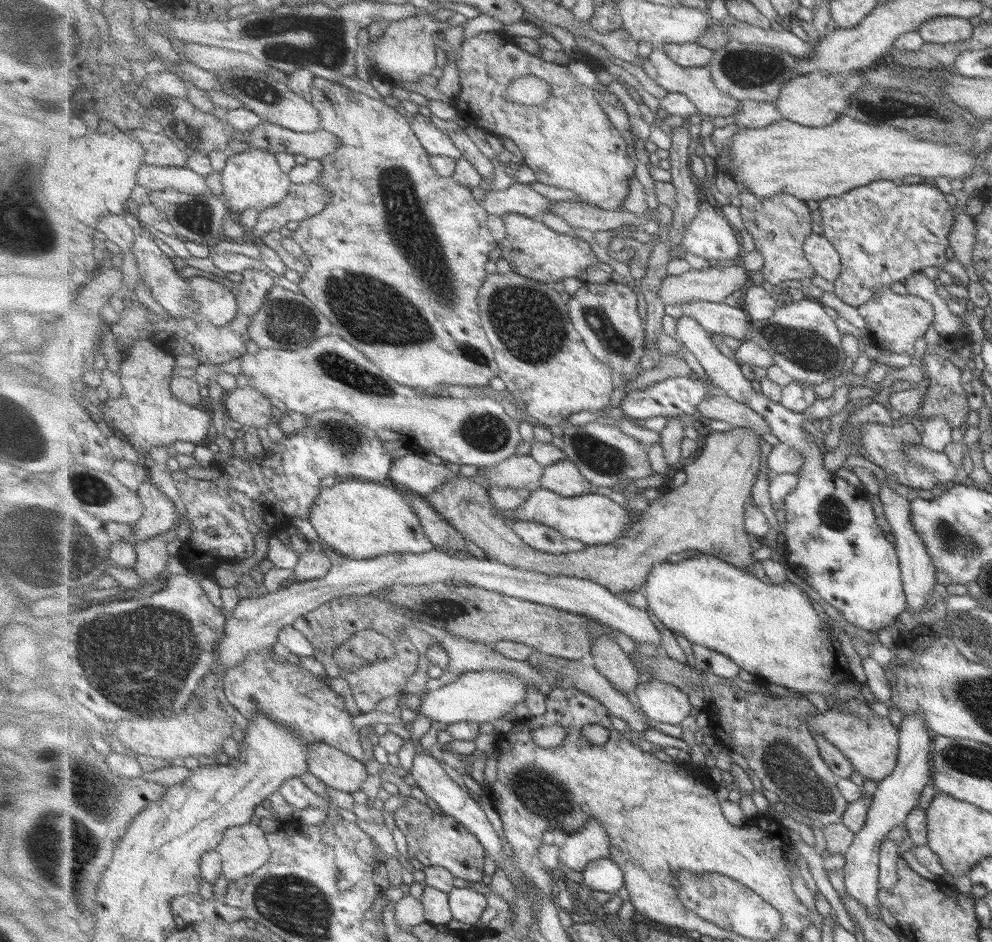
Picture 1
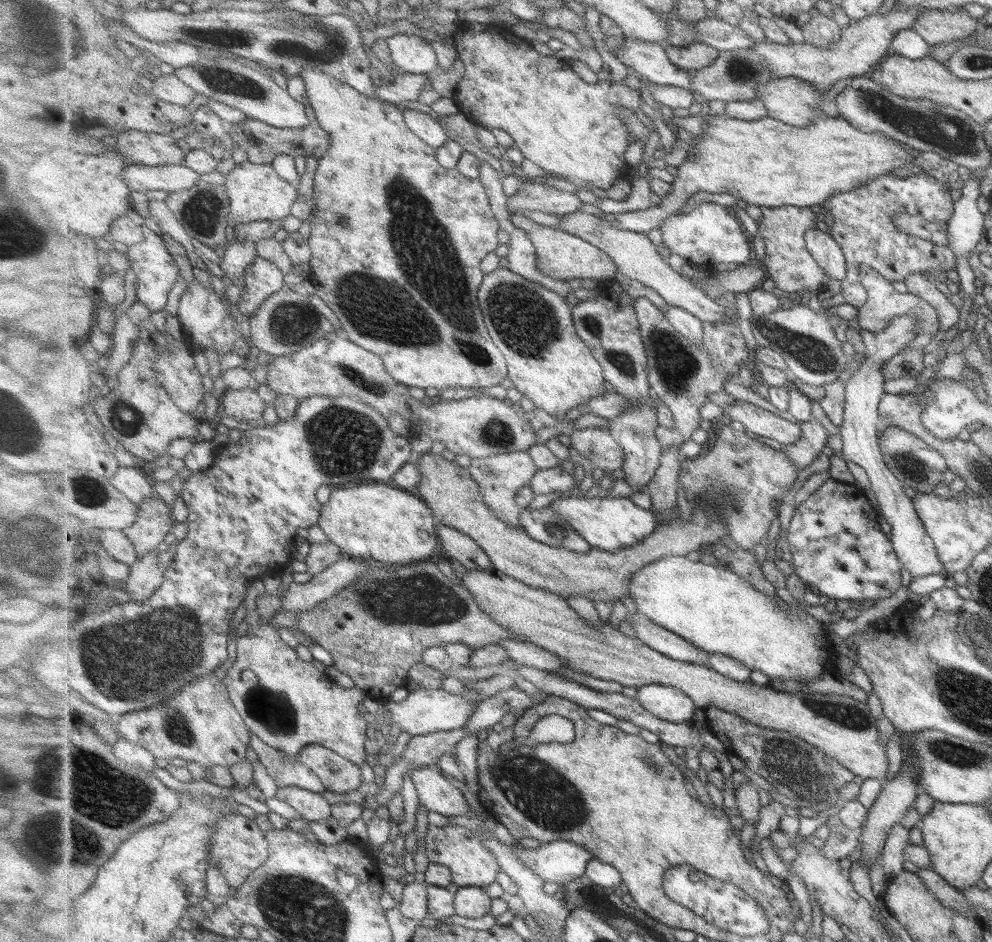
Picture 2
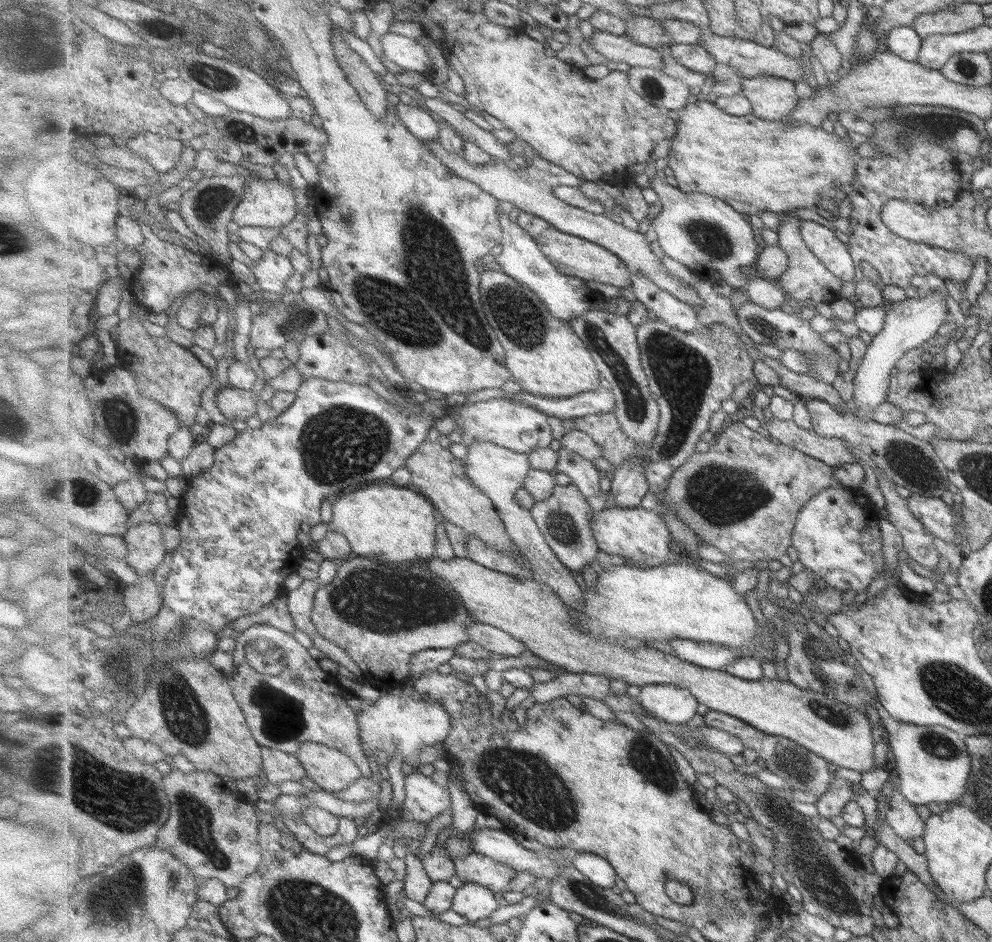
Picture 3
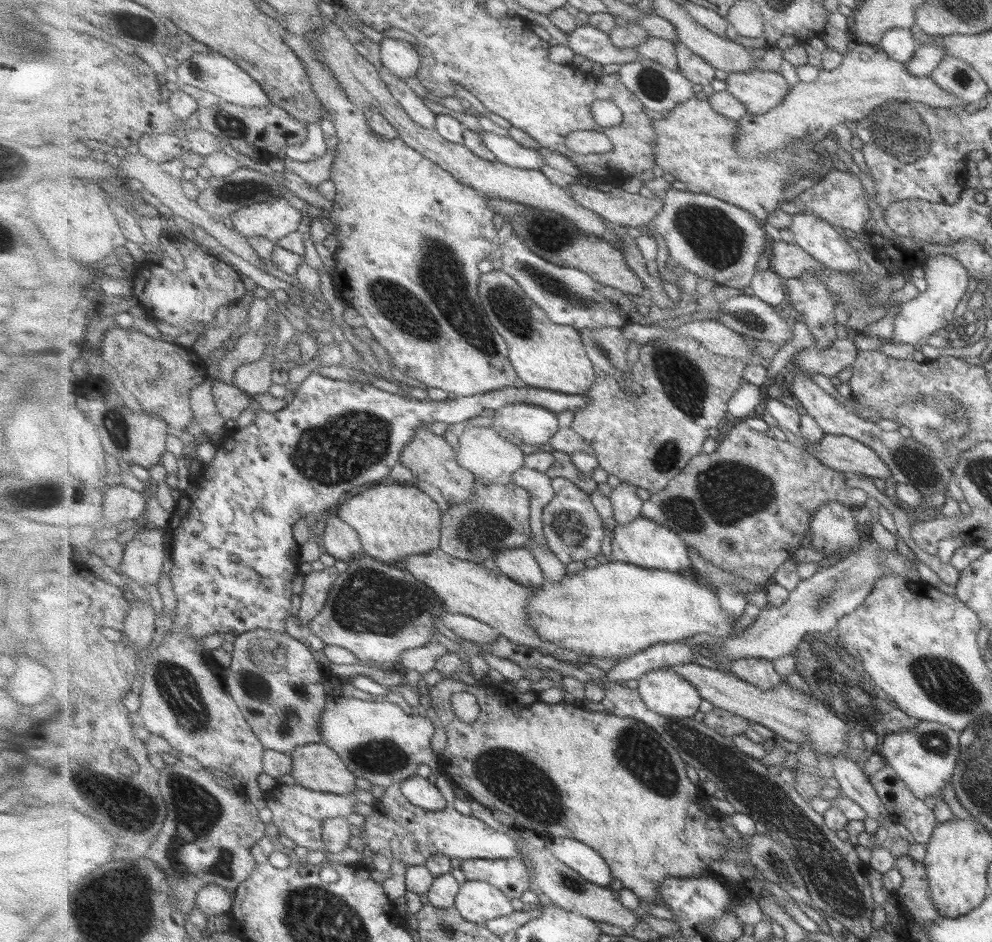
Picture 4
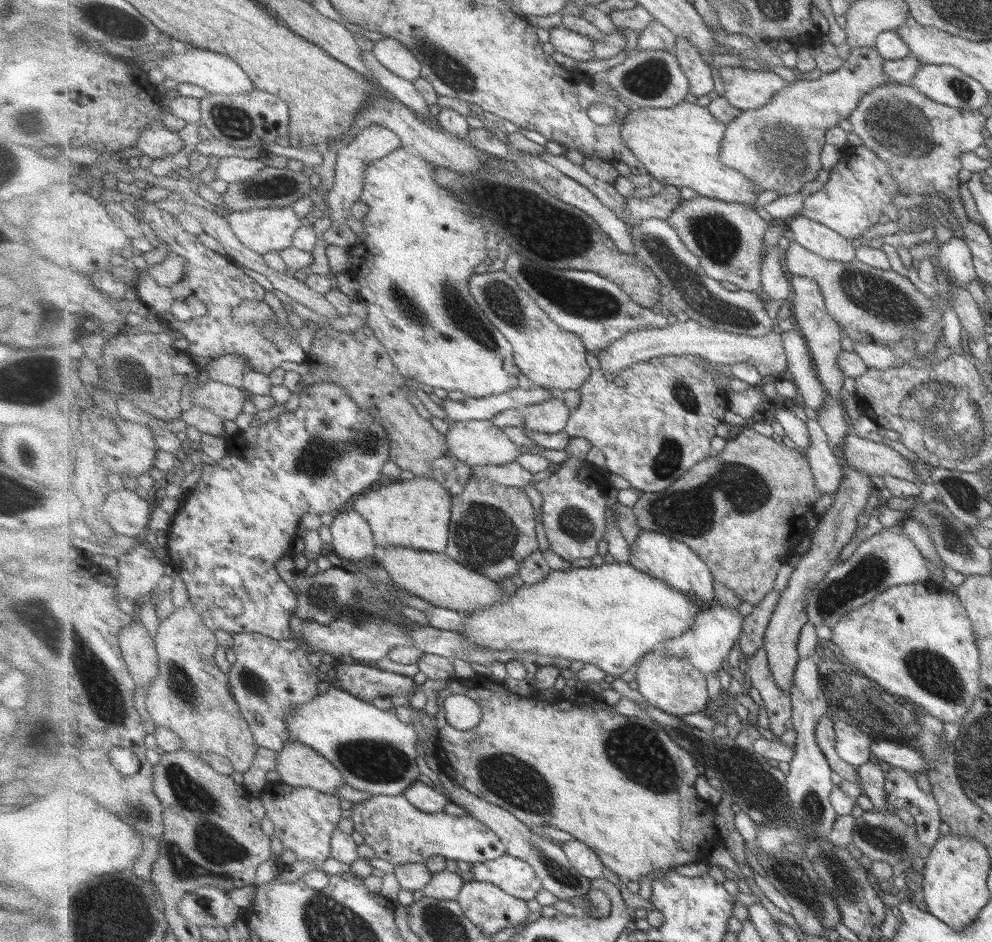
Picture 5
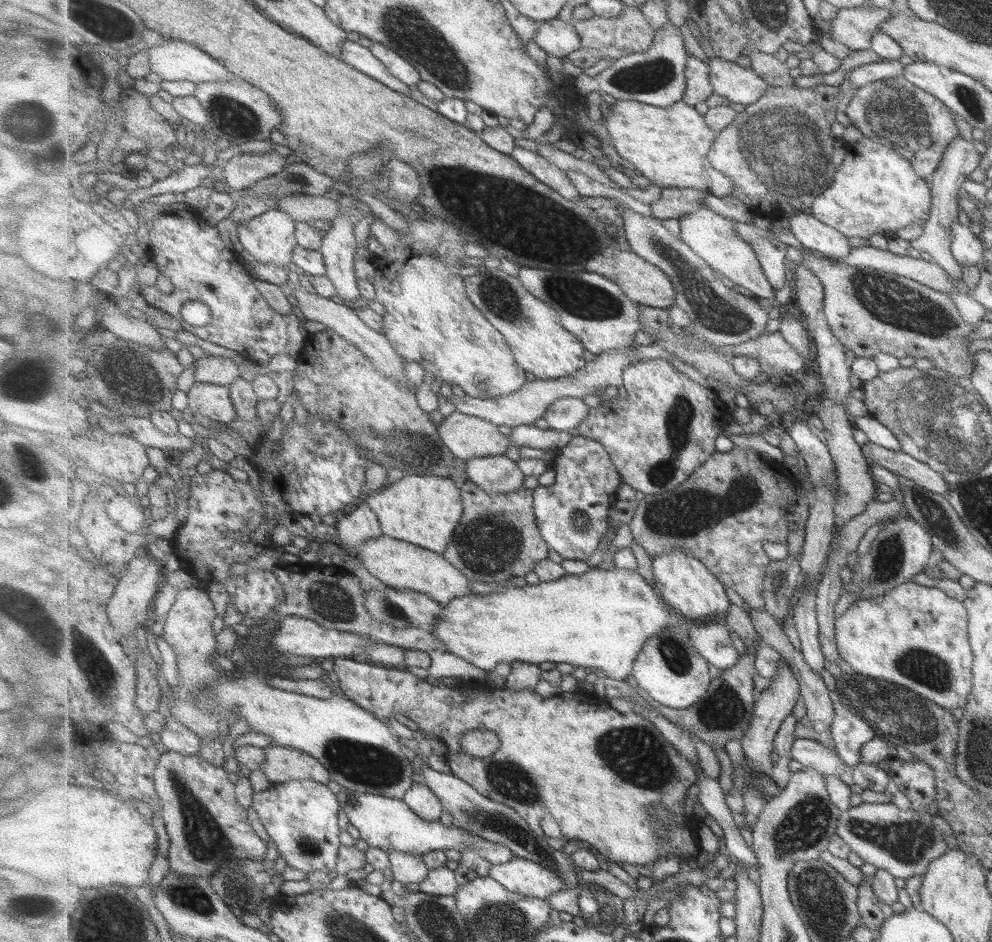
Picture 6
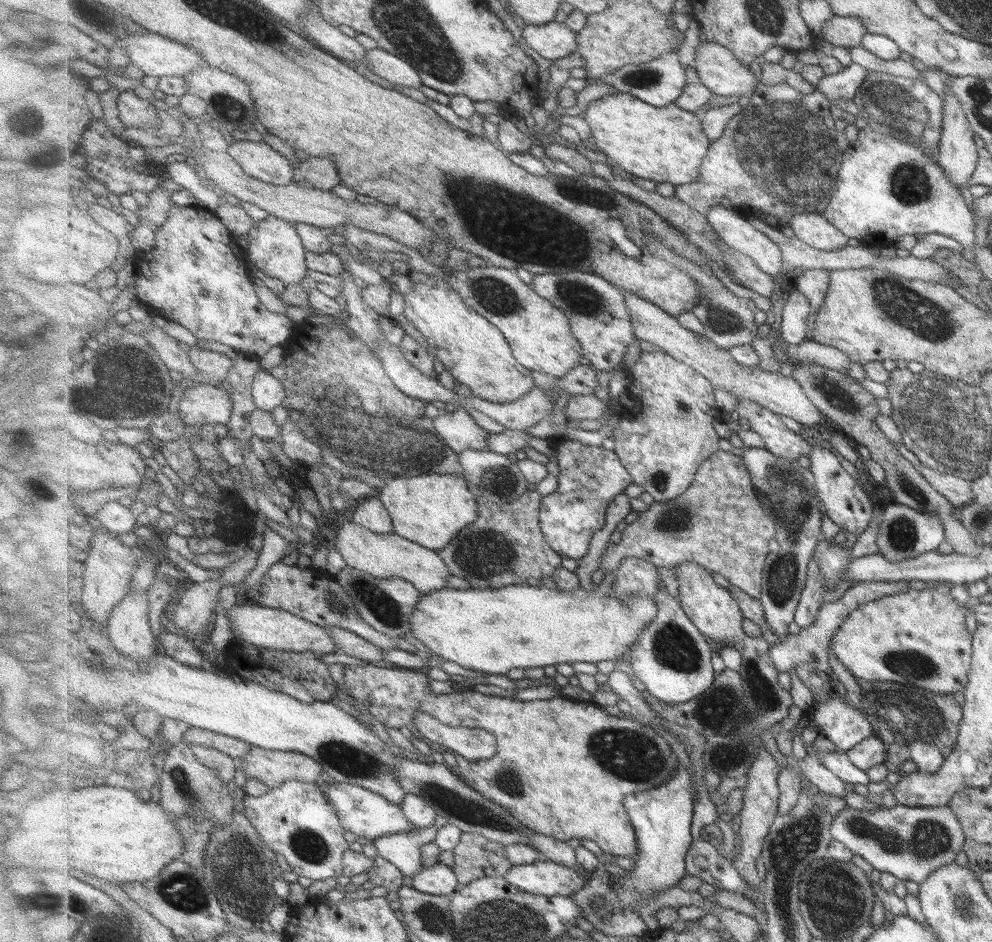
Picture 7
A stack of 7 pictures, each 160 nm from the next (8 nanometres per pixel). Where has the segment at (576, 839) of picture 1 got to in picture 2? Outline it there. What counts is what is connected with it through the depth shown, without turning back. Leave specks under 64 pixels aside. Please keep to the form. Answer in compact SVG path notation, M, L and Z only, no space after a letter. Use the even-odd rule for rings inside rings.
M555 840L540 847L528 849L513 845L512 851L543 882L559 886L566 885L586 875L587 865L594 856L586 849L570 840Z

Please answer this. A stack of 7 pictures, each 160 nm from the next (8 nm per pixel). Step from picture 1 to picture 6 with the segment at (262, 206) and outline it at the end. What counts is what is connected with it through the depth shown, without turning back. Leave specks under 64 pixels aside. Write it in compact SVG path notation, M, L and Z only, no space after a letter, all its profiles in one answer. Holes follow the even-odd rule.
M271 208L261 216L252 218L249 222L239 224L238 238L245 254L251 254L255 261L263 264L273 264L275 267L288 267L293 262L295 248L298 240L295 236L297 221L286 212Z

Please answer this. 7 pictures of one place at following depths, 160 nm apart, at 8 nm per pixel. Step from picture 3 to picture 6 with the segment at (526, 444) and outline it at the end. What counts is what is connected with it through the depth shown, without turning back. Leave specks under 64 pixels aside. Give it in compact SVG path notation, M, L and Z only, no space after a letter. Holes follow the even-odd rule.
M563 398L555 402L555 405L547 411L543 419L553 430L571 431L587 420L588 411L591 411L591 408L588 408L583 400Z

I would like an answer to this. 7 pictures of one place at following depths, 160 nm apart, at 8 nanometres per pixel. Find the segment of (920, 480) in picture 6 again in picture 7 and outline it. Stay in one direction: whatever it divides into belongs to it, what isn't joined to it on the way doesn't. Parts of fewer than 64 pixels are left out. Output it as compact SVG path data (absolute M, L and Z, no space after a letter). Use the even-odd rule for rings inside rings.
M923 465L917 467L919 472L936 488L943 496L946 496L956 507L961 508L969 504L973 498L970 481L950 473L939 472Z

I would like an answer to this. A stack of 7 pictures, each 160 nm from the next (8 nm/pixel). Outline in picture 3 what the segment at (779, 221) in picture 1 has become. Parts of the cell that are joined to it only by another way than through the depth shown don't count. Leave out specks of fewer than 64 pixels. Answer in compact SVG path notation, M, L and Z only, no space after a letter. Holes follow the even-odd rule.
M792 216L783 218L779 225L777 234L779 236L778 245L787 251L789 256L789 269L787 273L780 278L779 284L783 290L789 293L800 305L815 309L819 304L830 305L832 302L839 300L841 290L843 290L843 280L831 273L825 265L819 261L815 253L807 246L806 240L802 237L800 229L802 220Z

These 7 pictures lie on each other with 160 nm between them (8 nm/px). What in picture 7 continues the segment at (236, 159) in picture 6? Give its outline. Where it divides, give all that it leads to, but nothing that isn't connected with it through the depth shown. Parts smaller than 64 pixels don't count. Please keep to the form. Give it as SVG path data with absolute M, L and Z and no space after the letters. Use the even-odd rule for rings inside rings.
M235 140L227 151L242 164L243 170L249 176L275 185L294 182L295 173L291 162L263 141Z

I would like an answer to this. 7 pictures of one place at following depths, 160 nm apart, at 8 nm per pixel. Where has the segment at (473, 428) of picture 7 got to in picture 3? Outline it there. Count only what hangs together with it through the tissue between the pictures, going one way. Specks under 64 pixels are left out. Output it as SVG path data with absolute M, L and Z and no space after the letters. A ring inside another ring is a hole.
M487 441L474 442L467 448L468 453L464 458L466 473L470 476L470 480L494 502L501 520L505 523L510 539L519 549L519 553L532 566L534 578L557 592L565 604L571 608L580 609L584 599L584 591L577 584L573 571L567 568L563 561L555 555L551 546L546 542L546 536L539 528L532 512L521 508L516 500L518 490L524 487L527 475L532 469L530 456Z

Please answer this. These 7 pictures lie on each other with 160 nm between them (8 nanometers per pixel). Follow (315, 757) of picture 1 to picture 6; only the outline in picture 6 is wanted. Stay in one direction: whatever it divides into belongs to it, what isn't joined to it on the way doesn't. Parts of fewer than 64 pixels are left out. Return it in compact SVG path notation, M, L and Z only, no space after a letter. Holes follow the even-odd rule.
M273 745L265 749L265 755L261 770L271 784L310 779L327 785L332 781L330 770L305 752Z

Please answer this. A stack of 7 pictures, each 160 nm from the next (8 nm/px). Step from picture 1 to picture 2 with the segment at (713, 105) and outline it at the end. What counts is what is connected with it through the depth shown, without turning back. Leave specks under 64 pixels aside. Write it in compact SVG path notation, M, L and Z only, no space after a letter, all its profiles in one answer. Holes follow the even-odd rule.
M625 38L624 43L618 46L616 54L613 55L649 82L694 91L691 82L692 72L677 67L668 57L663 43Z

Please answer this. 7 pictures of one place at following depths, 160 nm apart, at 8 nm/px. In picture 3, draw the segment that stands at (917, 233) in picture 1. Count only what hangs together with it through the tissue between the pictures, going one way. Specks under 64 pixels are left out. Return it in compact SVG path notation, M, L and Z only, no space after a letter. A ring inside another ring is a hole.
M882 120L877 121L874 126L874 133L868 140L876 148L877 156L874 158L865 157L858 160L856 166L856 177L849 189L845 189L843 198L849 197L853 209L848 219L850 225L849 248L851 257L855 262L855 291L857 300L861 303L862 308L875 308L883 304L883 289L885 286L895 285L901 289L906 289L911 286L911 278L913 276L925 277L928 274L937 276L945 282L965 283L970 277L971 269L974 266L969 258L965 258L958 252L951 252L943 248L921 244L919 242L907 240L906 237L901 237L893 233L889 227L885 226L882 220L882 208L886 206L890 200L906 200L917 204L932 207L933 205L952 205L957 202L963 191L961 189L961 172L958 169L957 160L955 160L952 152L949 152L939 141L932 141L925 138L924 134L919 134L916 130L916 135L911 130L906 129L901 121ZM863 263L870 263L870 266L879 273L879 279L882 284L873 284L865 274L863 274Z

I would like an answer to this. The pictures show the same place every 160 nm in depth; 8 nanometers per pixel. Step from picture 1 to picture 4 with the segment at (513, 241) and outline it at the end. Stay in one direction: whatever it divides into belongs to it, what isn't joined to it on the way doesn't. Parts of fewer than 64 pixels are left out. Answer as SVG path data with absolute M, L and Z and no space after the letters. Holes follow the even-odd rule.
M488 197L488 200L490 200L490 207L494 209L494 213L503 216L505 222L511 222L515 236L523 236L525 244L541 259L555 265L582 270L600 284L617 288L627 295L645 297L643 280L637 276L634 270L631 270L624 252L613 243L603 237L583 232L583 229L576 227L566 216L559 216L549 210L493 197Z

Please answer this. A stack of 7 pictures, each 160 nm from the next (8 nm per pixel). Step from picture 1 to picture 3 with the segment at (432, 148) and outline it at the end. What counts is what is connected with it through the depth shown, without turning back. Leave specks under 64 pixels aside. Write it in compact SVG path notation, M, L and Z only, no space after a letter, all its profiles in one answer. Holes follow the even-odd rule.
M399 102L395 108L402 123L422 141L437 141L440 131L438 120L429 111L421 107Z

